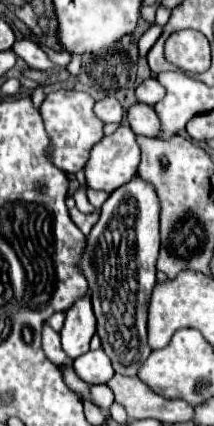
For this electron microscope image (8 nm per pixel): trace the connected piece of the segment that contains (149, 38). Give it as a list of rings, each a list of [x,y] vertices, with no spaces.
[[[152,26],[152,28],[140,38],[140,54],[146,54],[146,52],[154,46],[154,42],[160,38],[160,34],[162,34],[162,26]]]

